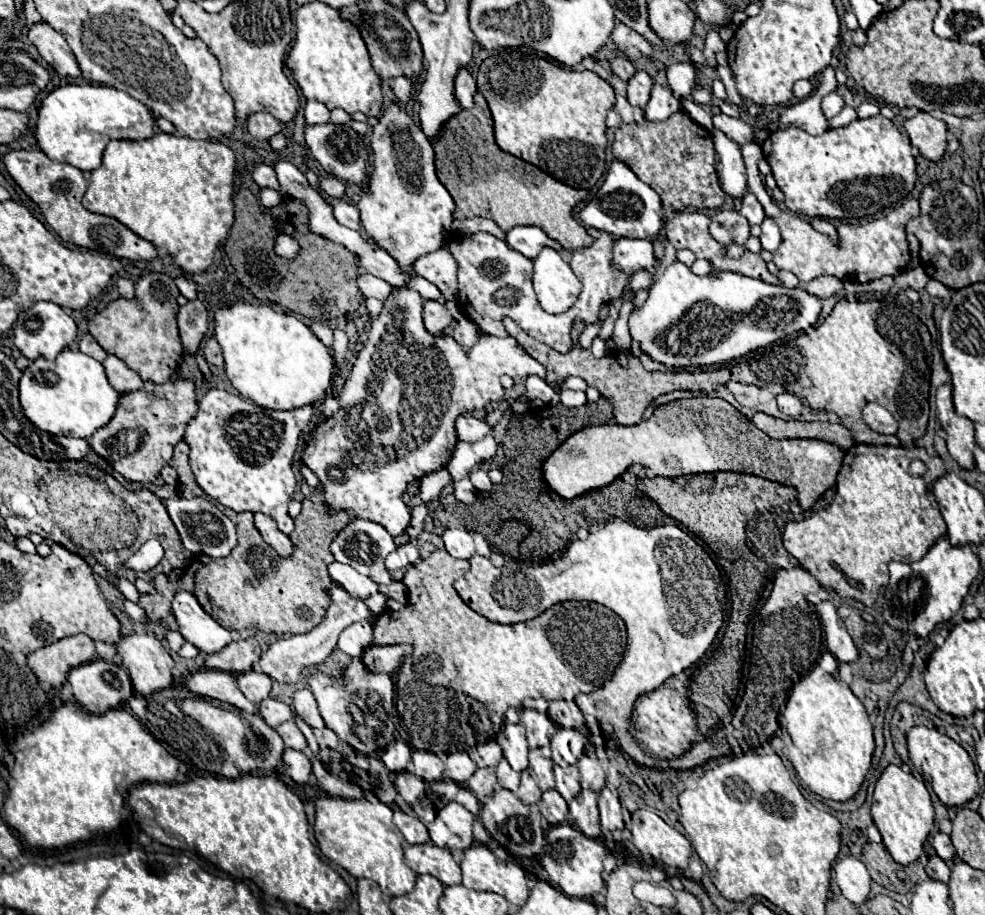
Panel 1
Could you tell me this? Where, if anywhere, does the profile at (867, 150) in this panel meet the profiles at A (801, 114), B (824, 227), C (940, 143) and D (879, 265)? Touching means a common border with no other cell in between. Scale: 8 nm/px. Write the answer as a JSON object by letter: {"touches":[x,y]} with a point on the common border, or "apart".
{"A":{"touches":[804,130]},"B":{"touches":[823,218]},"C":{"touches":[908,139]},"D":{"touches":[887,209]}}

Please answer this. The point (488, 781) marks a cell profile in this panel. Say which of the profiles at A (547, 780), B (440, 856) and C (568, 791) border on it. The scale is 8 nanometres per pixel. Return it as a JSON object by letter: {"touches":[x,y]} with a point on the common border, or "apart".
{"A":"apart","B":"apart","C":"apart"}

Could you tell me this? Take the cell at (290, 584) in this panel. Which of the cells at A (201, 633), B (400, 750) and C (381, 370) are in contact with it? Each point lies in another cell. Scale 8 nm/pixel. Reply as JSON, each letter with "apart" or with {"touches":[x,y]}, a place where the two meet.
{"A":{"touches":[210,615]},"B":"apart","C":{"touches":[336,512]}}

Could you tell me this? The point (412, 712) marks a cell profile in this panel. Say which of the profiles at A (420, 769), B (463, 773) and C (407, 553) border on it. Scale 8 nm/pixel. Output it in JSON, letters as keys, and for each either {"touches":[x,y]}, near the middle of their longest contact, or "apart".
{"A":{"touches":[429,751]},"B":{"touches":[454,752]},"C":{"touches":[413,564]}}

